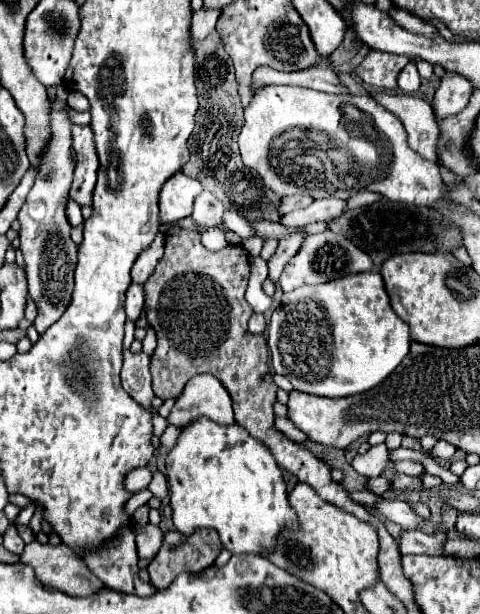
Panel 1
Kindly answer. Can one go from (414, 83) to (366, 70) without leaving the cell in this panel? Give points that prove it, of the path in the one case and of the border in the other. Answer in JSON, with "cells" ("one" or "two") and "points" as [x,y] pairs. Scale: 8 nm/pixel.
{"cells":"two","points":[[399,89],[397,83],[398,76],[400,75],[400,72],[402,72],[402,70],[409,63],[411,63]]}

